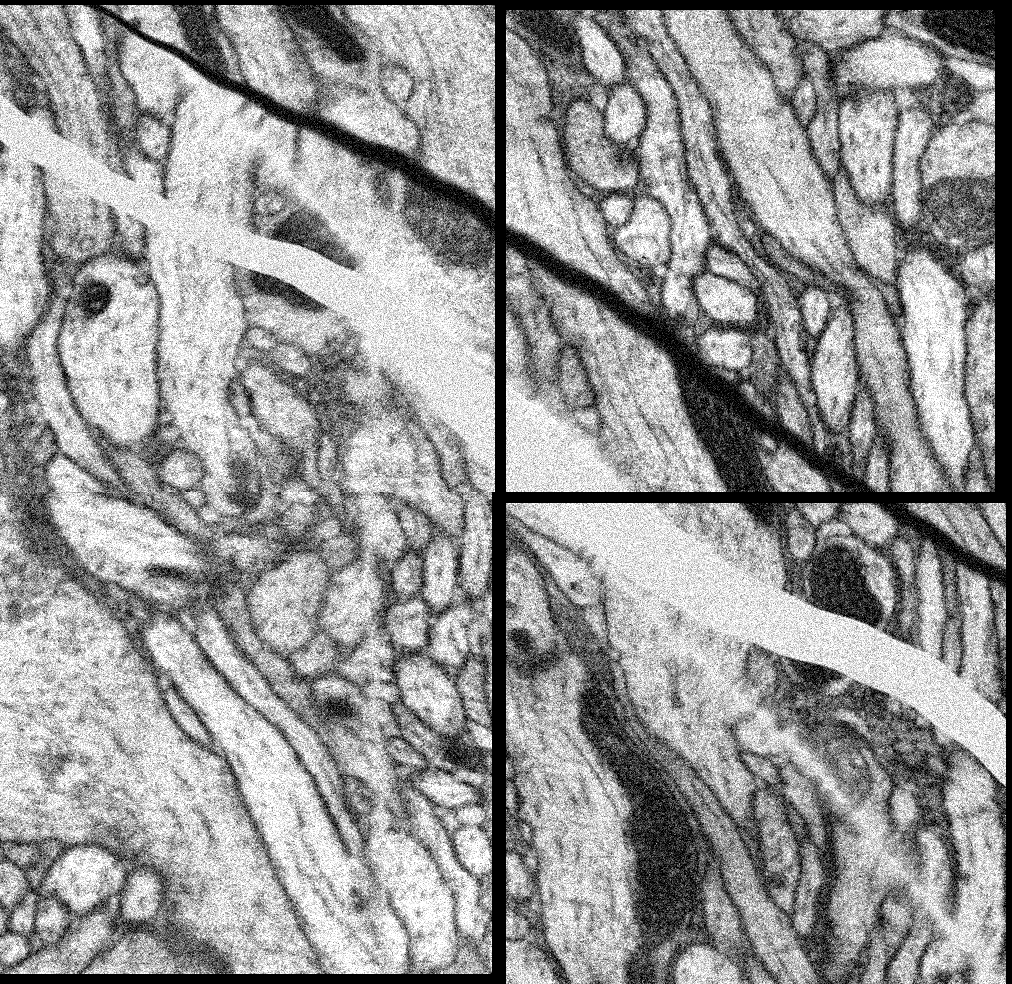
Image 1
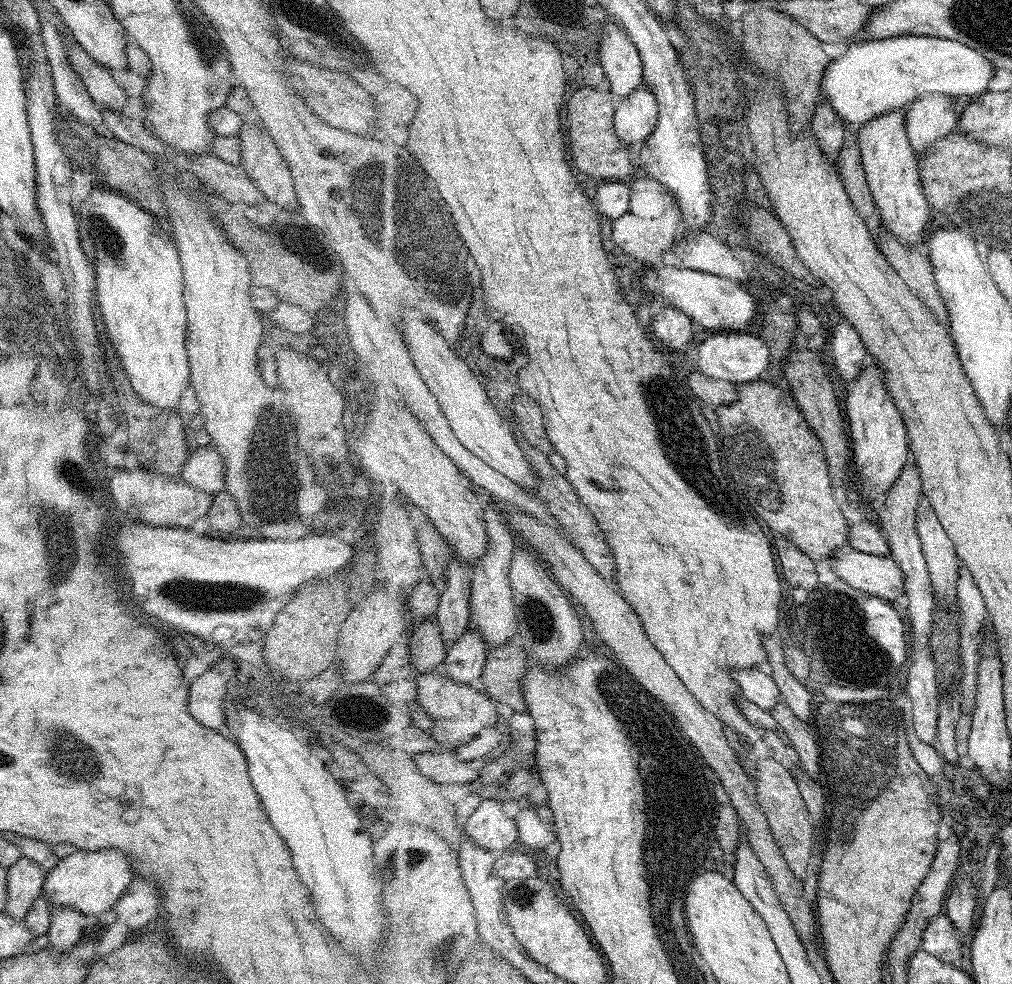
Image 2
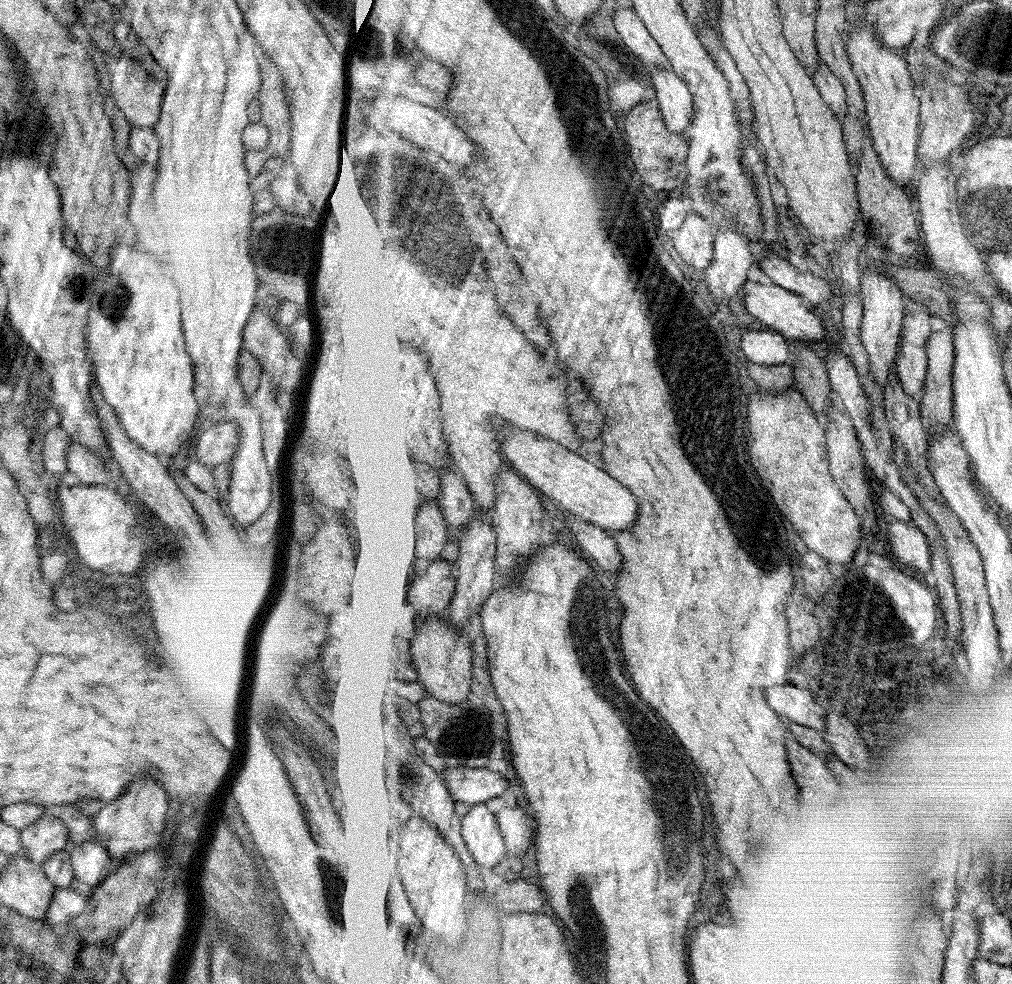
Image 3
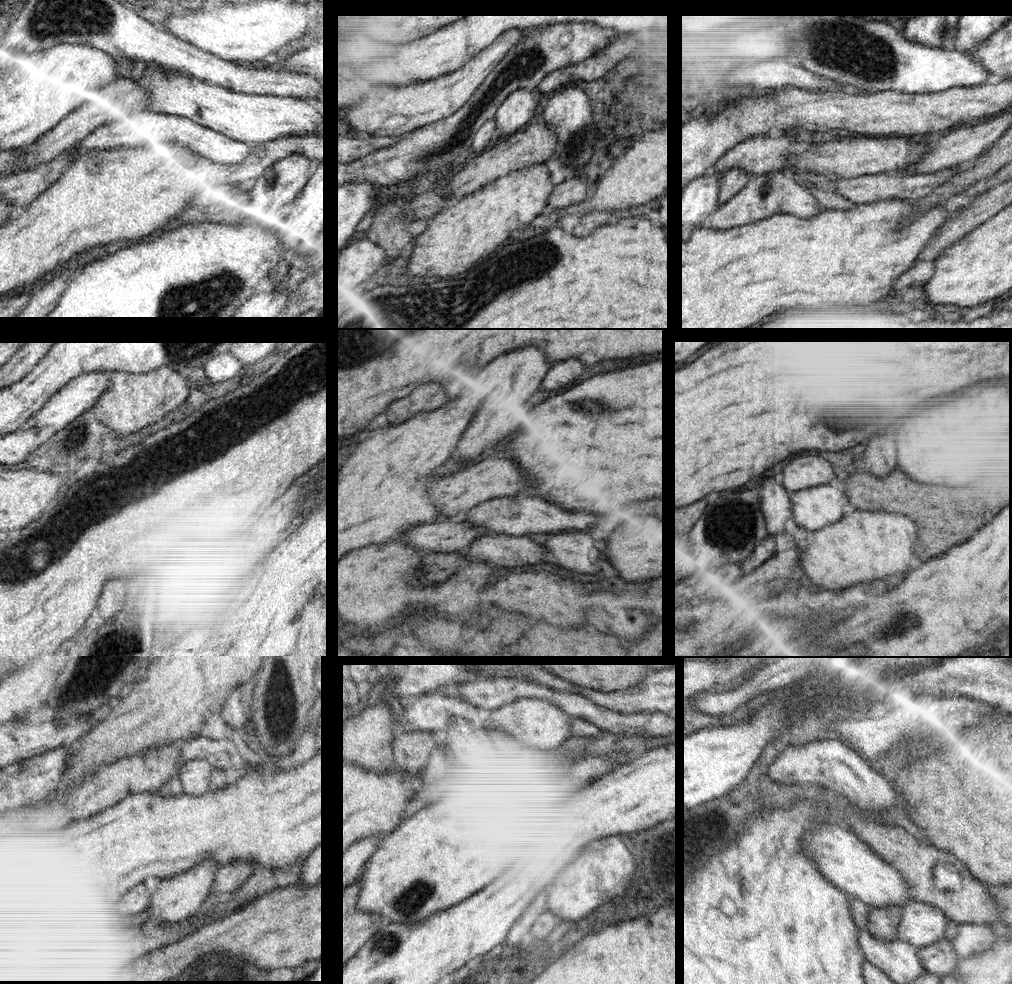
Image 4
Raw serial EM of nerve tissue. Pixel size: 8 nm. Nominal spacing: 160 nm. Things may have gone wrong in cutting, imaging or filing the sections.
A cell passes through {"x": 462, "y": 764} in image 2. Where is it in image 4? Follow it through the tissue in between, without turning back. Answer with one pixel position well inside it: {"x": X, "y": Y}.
{"x": 776, "y": 504}

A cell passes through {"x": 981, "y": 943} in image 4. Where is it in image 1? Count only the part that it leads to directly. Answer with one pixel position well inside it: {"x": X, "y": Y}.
{"x": 8, "y": 950}

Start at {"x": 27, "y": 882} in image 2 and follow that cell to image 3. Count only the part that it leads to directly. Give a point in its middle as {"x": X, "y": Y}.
{"x": 47, "y": 836}

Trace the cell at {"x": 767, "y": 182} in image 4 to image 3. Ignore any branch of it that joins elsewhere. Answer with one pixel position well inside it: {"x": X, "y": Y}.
{"x": 820, "y": 786}

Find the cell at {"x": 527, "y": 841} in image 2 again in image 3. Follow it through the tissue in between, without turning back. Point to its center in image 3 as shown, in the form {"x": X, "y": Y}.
{"x": 520, "y": 831}

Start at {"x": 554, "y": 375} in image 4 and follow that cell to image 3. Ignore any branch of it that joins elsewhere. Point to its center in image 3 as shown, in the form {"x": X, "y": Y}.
{"x": 601, "y": 508}

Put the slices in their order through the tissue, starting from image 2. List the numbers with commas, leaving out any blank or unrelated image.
2, 1, 3, 4

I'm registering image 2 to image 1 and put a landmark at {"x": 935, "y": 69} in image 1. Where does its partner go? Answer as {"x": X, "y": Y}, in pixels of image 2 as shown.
{"x": 959, "y": 72}

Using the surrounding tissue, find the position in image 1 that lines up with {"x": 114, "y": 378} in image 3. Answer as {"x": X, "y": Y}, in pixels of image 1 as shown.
{"x": 79, "y": 392}

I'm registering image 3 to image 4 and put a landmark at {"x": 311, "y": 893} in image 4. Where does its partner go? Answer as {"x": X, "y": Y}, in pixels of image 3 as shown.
{"x": 133, "y": 240}

